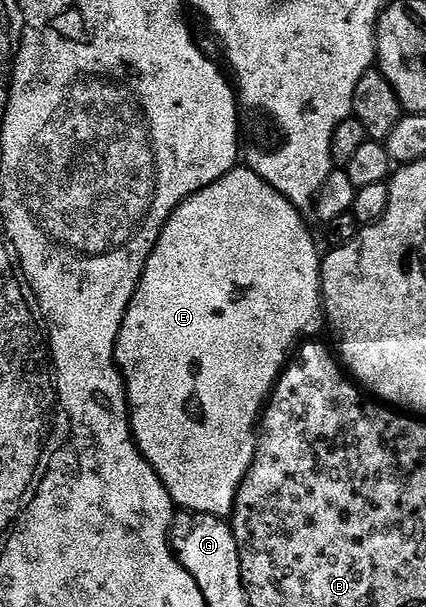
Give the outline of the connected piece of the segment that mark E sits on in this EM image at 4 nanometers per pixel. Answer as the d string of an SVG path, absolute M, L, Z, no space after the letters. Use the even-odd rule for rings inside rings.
M237 165L233 167L230 173L226 173L221 179L214 181L206 189L194 193L186 202L179 203L176 206L175 213L166 221L166 225L162 229L162 233L158 237L158 241L146 261L146 269L142 273L138 289L126 309L126 317L122 321L122 329L116 338L116 366L120 368L120 374L124 377L124 389L128 392L128 414L132 425L132 437L136 440L137 449L142 452L145 461L158 473L162 485L166 485L166 489L170 493L173 504L175 504L181 512L191 513L193 515L214 515L217 517L231 516L232 507L236 503L236 494L242 485L242 481L246 477L246 473L250 469L252 458L256 452L258 420L263 412L265 403L268 401L268 396L271 395L273 387L276 386L276 380L279 379L280 372L284 370L286 364L289 362L294 348L301 342L302 337L304 337L300 335L306 334L307 331L315 325L316 318L321 318L322 292L320 289L320 264L322 262L322 251L316 248L316 243L312 240L312 235L308 232L308 227L304 224L304 219L300 215L303 215L301 208L295 207L290 201L286 201L286 197L282 197L282 193L278 193L269 183L262 181L262 177L258 177L258 173L254 173L251 167L247 165Z

